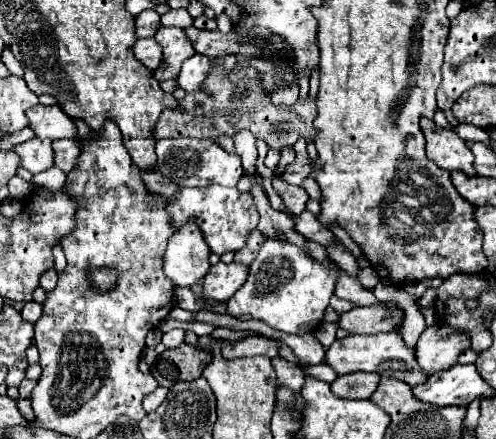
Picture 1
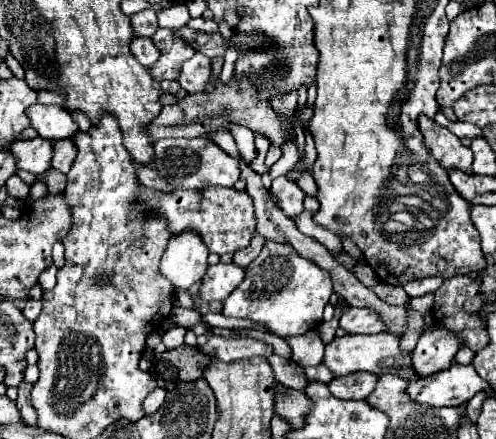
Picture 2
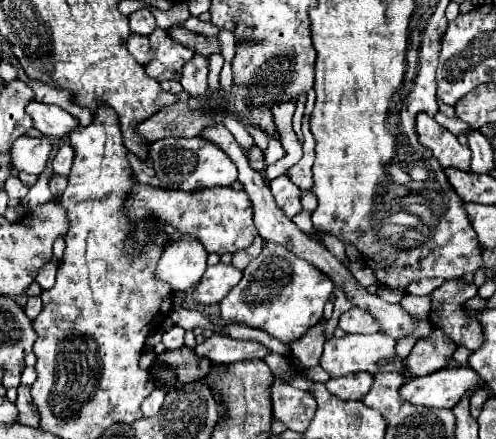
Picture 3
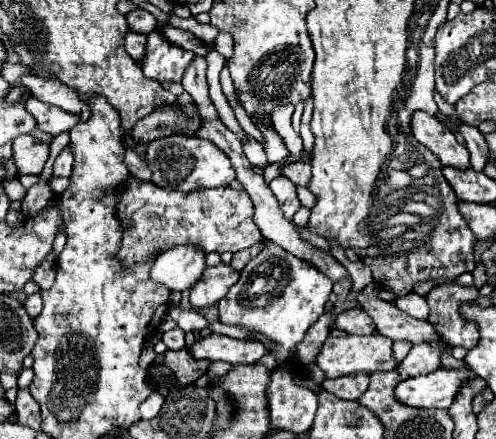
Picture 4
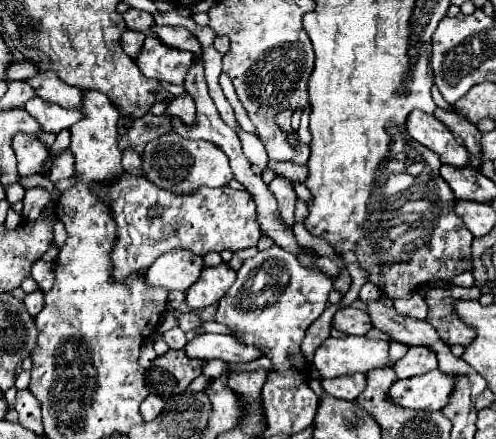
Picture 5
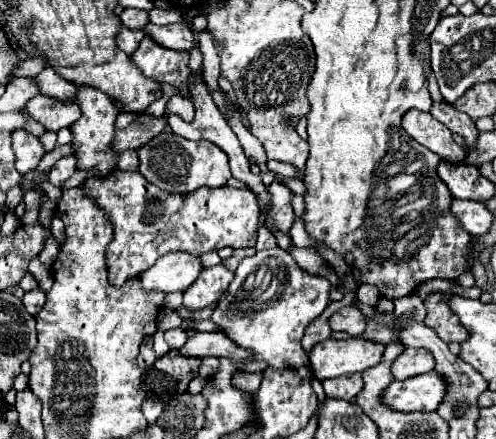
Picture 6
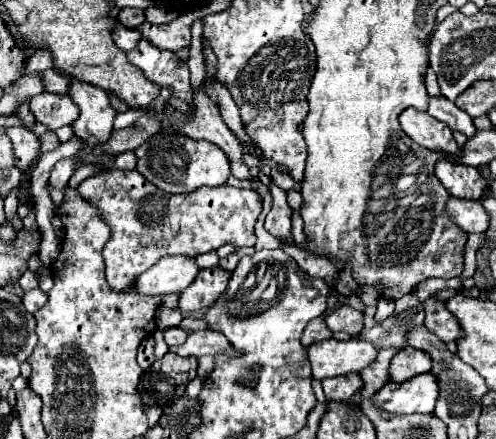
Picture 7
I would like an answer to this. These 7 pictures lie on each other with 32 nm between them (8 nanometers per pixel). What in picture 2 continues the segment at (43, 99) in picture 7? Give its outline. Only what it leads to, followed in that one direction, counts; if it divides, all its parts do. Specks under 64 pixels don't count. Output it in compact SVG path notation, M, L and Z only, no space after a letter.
M32 104L26 114L32 122L32 128L36 128L36 132L42 138L50 138L50 140L70 138L78 130L78 124L74 122L74 118L60 106Z

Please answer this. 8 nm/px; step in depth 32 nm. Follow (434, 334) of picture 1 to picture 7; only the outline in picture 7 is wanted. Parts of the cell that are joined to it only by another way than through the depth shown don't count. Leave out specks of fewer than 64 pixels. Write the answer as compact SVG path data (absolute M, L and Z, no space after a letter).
M404 348L400 350L388 368L390 380L410 380L412 376L430 372L430 356L422 350L414 350L414 348Z

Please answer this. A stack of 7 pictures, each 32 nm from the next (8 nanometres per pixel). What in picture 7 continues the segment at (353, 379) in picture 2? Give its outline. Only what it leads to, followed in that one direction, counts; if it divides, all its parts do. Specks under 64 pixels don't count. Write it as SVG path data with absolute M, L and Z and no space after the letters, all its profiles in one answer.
M360 374L336 376L332 380L324 380L322 386L324 386L326 400L330 400L330 402L344 402L362 386L362 378L360 378Z

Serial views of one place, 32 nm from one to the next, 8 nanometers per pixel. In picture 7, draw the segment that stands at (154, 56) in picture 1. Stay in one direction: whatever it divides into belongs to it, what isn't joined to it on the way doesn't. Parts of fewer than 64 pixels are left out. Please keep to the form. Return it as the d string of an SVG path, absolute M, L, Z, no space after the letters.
M116 24L116 26L112 28L112 40L114 40L114 44L116 44L120 50L124 50L124 52L136 48L136 44L138 44L140 38L142 38L142 36L140 36L136 30L124 28L122 24Z

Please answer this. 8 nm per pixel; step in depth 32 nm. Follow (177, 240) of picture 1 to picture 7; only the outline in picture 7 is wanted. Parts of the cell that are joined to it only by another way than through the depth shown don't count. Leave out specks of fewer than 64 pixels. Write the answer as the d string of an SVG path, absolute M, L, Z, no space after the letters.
M166 256L158 260L148 272L140 274L136 280L136 292L142 296L162 296L168 292L180 294L198 274L194 258L188 256Z

